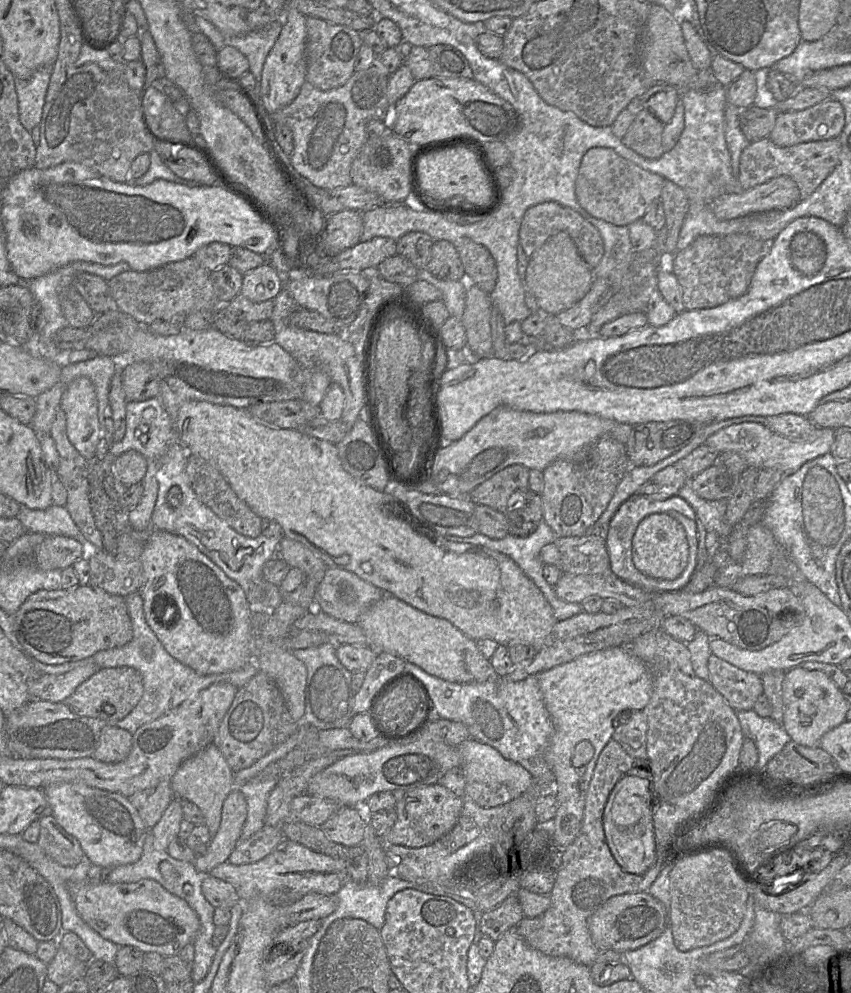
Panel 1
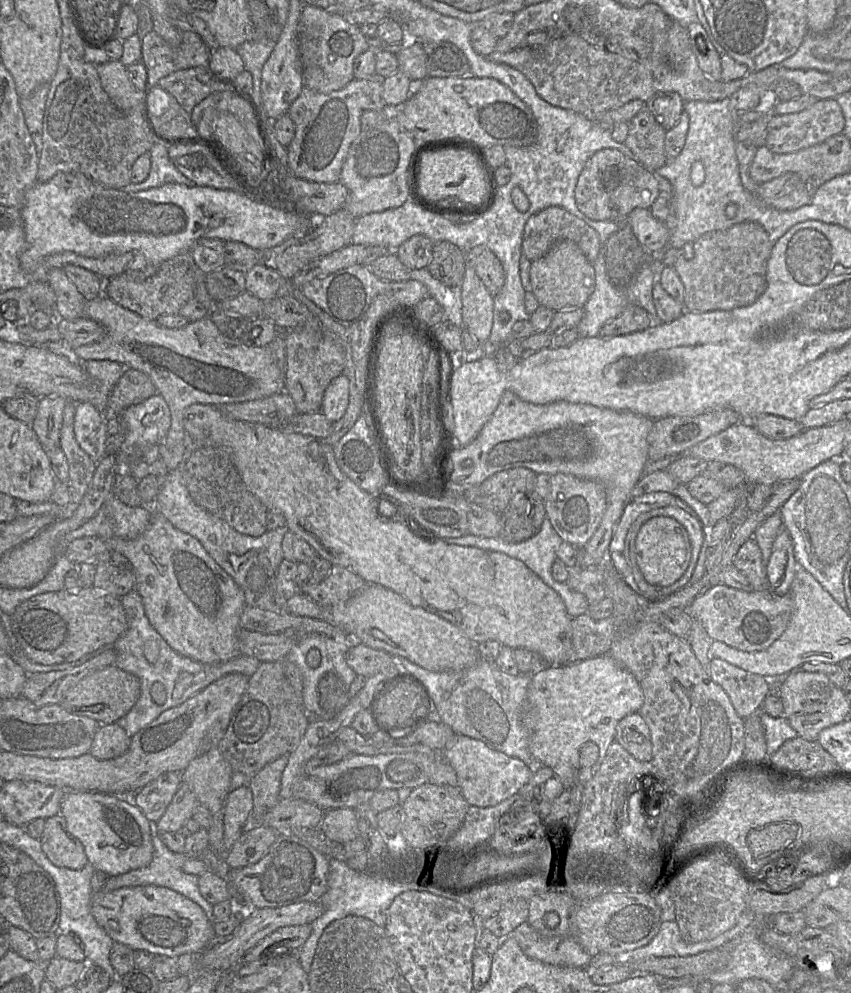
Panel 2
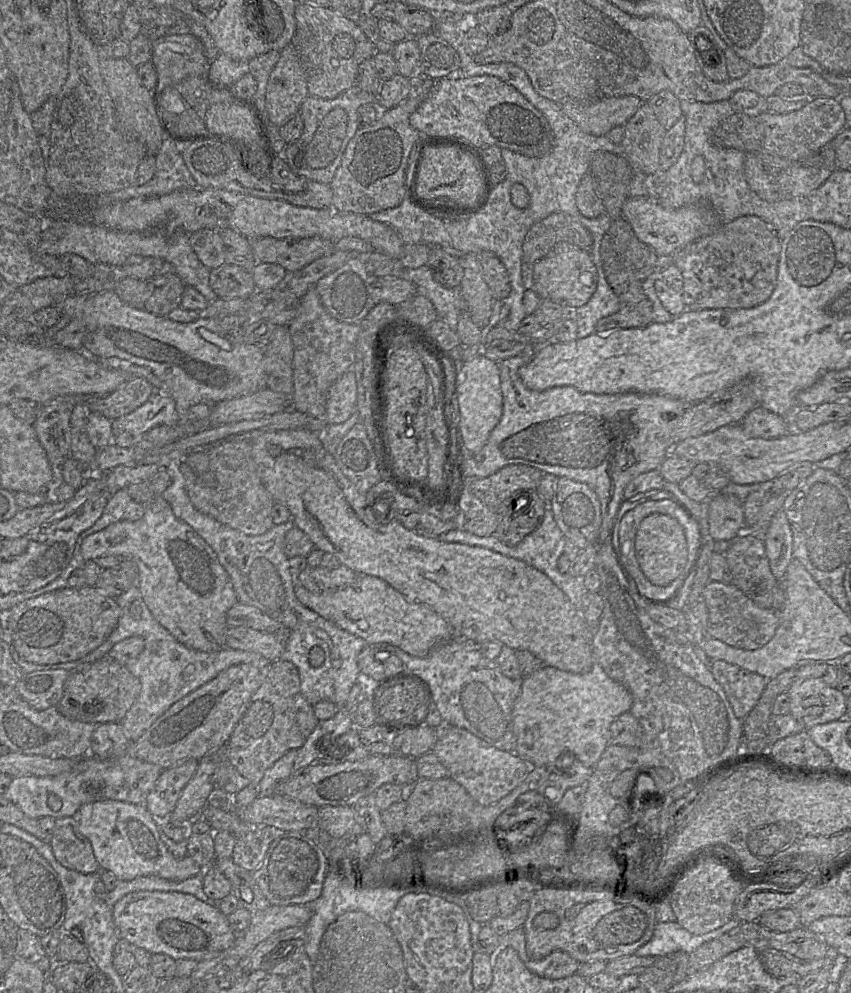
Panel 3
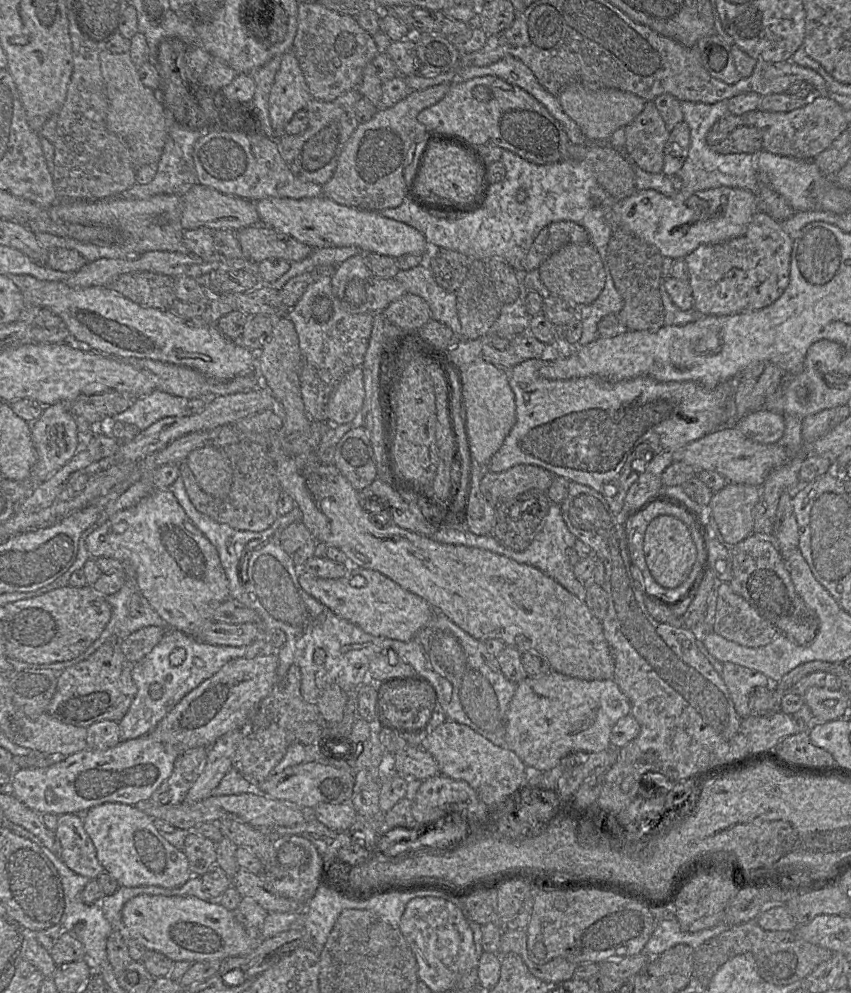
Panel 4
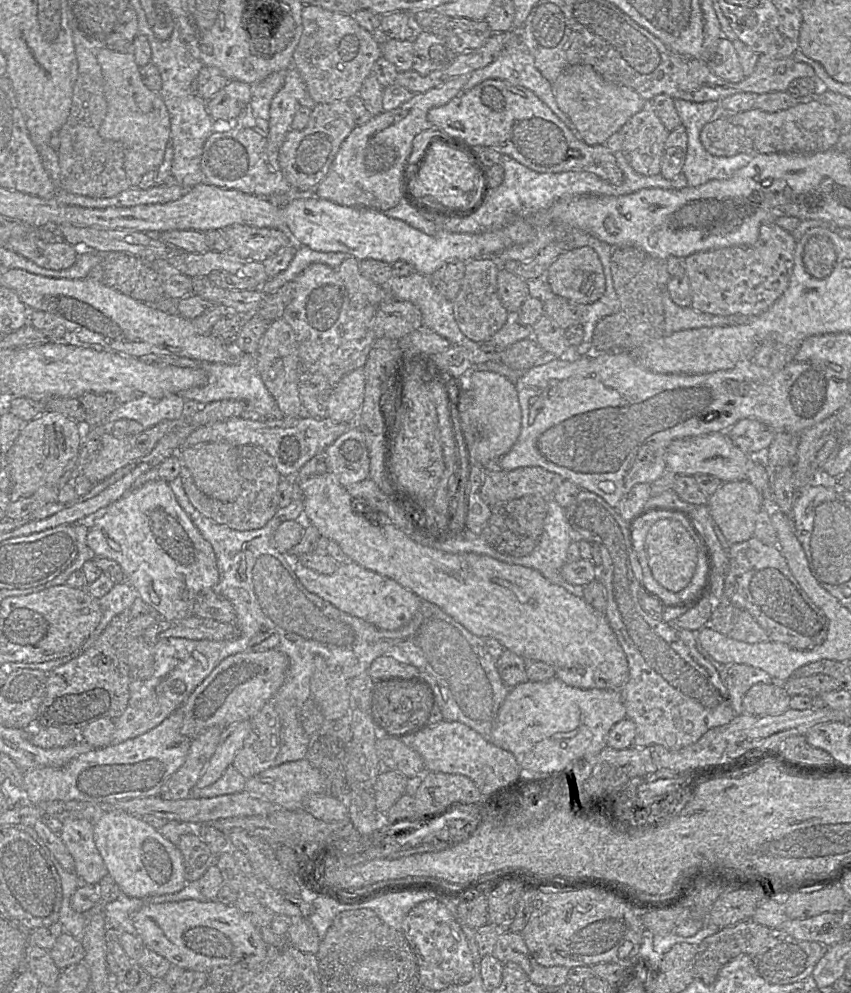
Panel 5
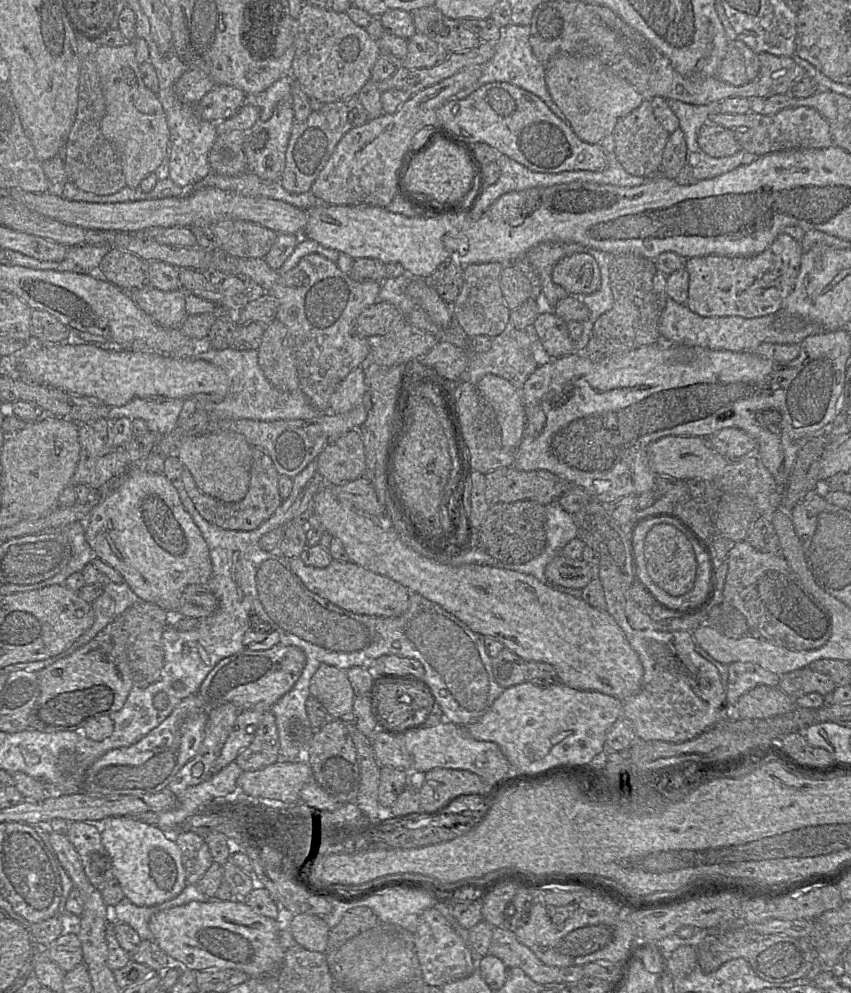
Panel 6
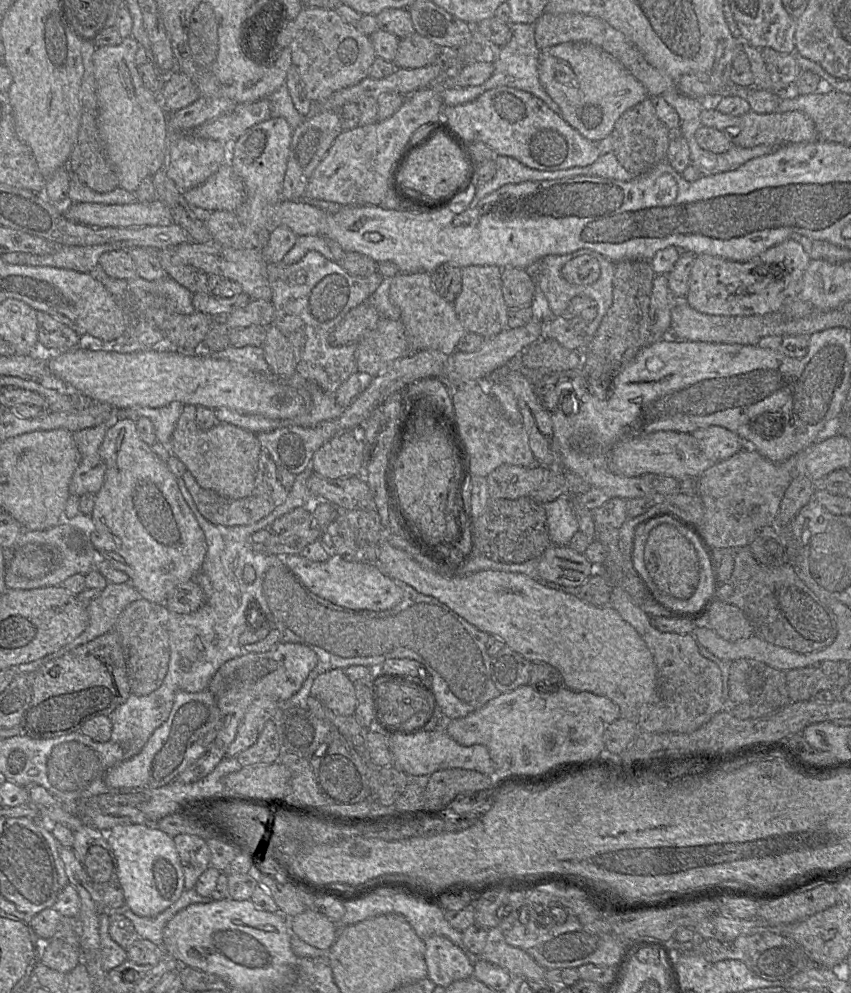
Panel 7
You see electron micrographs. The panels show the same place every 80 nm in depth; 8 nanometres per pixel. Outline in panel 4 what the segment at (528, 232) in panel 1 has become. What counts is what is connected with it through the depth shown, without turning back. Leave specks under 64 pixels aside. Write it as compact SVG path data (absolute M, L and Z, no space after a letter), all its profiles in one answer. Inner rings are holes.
M553 222L544 227L533 241L522 260L525 272L538 270L539 266L553 253L567 244L588 244L590 237L582 226L570 222Z

